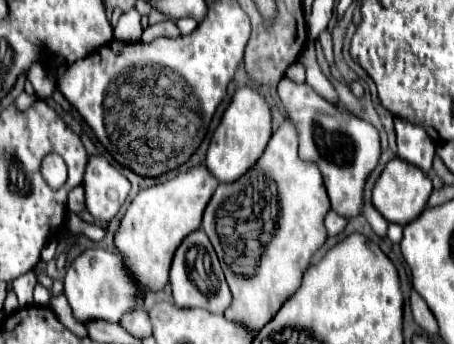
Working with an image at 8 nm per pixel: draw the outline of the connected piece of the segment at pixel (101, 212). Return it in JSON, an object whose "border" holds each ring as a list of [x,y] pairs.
{"border":[[[94,155],[88,159],[84,189],[86,189],[88,211],[98,221],[110,221],[124,203],[130,191],[130,183],[104,157]]]}

